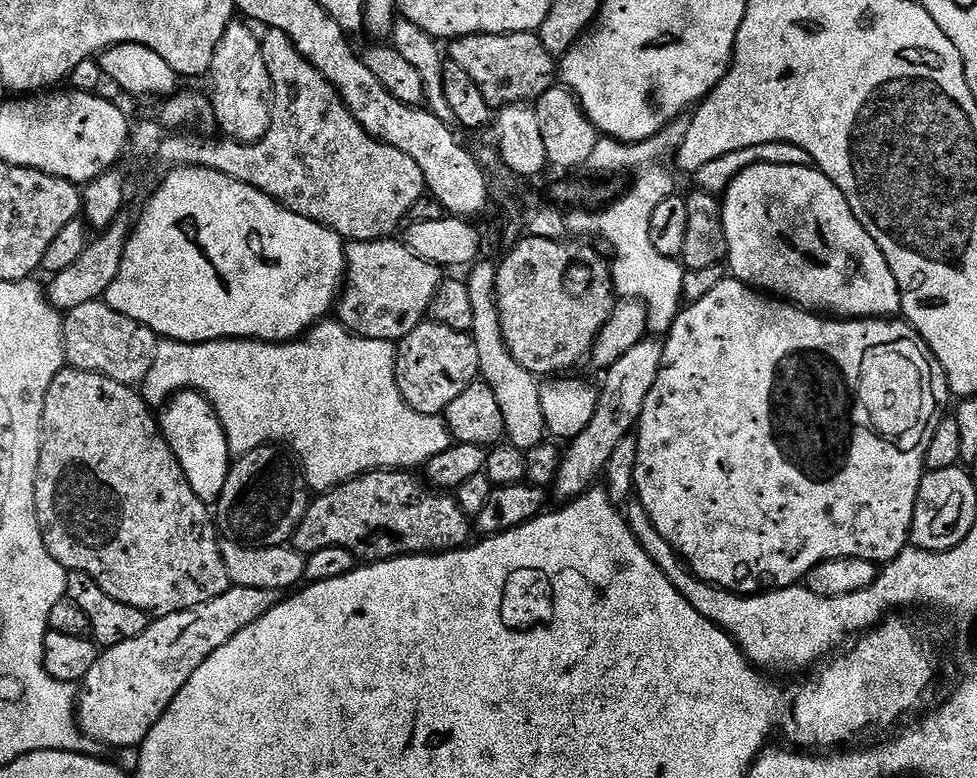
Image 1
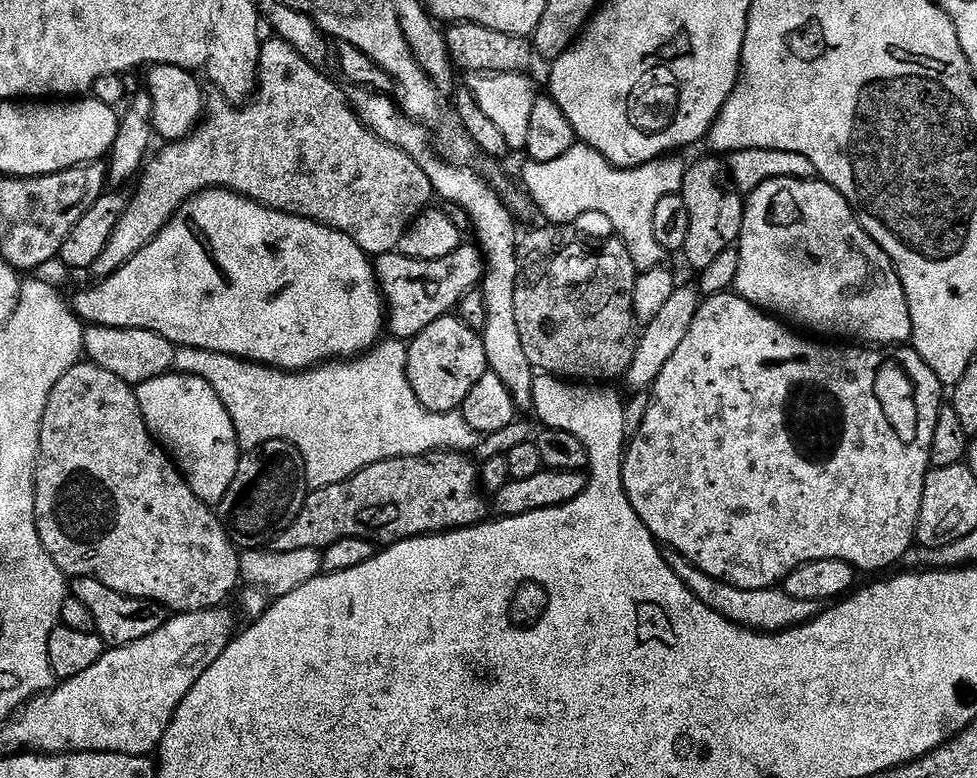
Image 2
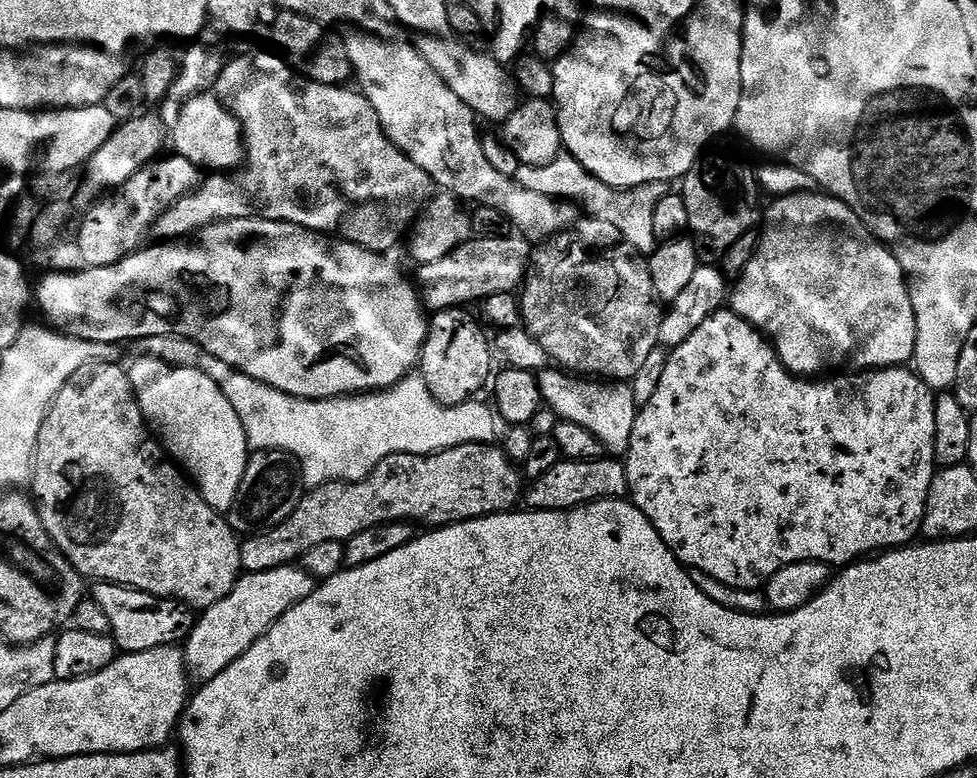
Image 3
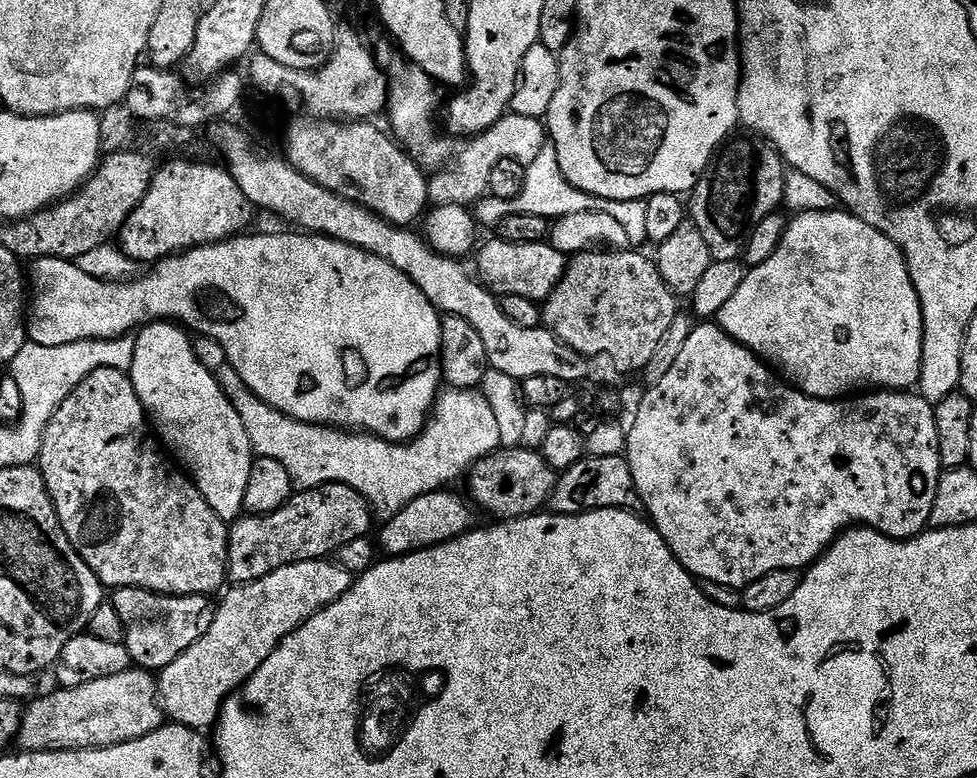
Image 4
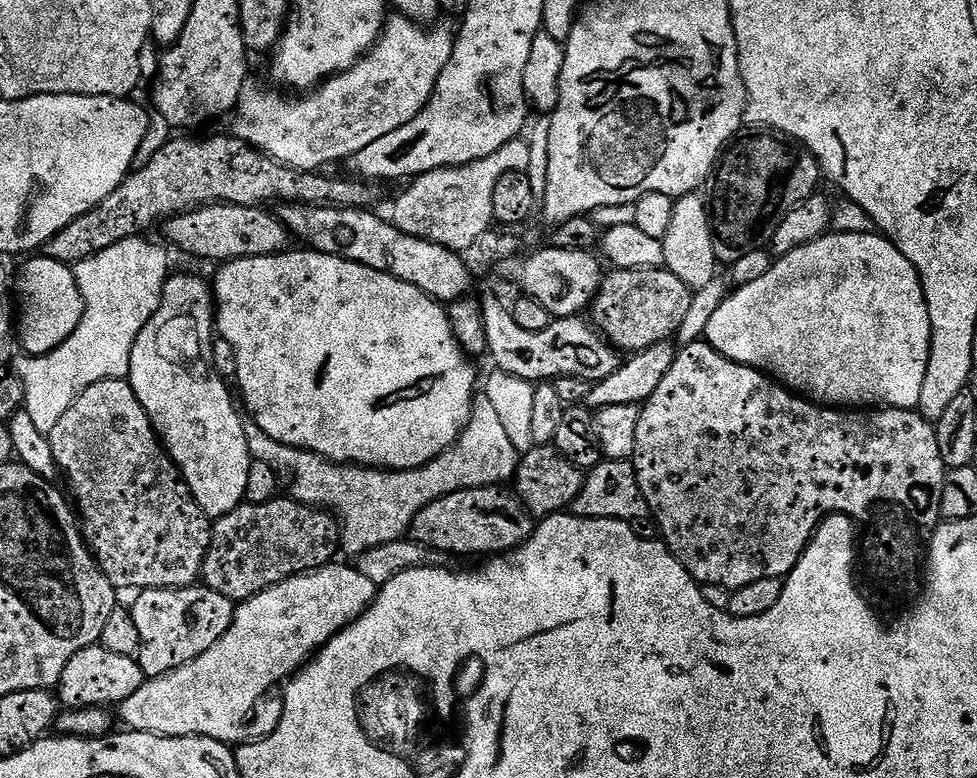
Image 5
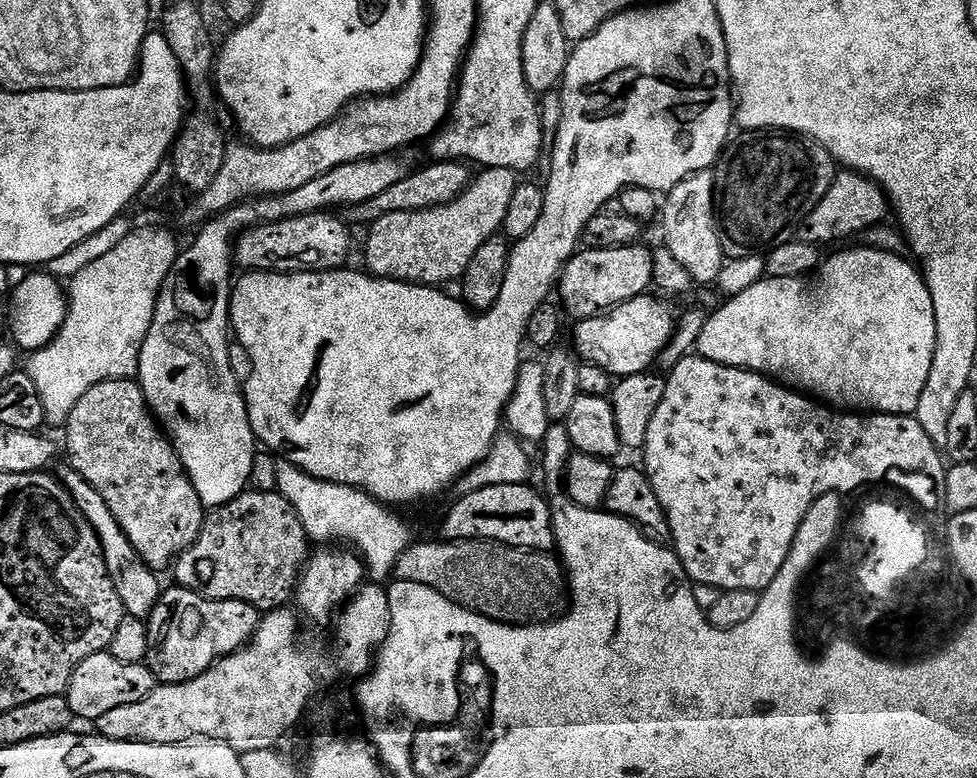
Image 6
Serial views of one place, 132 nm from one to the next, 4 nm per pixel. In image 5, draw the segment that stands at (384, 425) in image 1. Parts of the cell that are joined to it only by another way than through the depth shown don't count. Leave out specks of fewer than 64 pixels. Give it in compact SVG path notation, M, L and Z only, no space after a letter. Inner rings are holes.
M485 394L473 399L472 416L464 433L447 450L428 464L405 472L334 464L305 448L291 448L276 442L257 424L245 423L244 429L253 461L266 462L277 474L283 473L285 468L292 475L291 499L335 513L342 525L343 551L348 551L353 558L374 550L374 546L396 544L399 536L411 529L418 510L430 506L430 502L467 488L503 485L503 480L511 481L515 477L516 467L520 464L520 456L510 442L501 418Z

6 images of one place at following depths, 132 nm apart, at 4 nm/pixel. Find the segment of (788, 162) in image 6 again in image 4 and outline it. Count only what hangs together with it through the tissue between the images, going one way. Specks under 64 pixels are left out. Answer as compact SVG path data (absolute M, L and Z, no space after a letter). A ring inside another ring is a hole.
M736 134L717 151L690 193L690 220L702 230L713 260L740 260L758 222L784 203L786 165L768 140Z

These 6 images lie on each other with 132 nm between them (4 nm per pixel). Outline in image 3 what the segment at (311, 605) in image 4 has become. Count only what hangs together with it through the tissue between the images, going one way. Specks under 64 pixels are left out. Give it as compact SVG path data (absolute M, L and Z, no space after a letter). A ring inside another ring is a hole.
M300 566L271 568L265 572L241 575L226 598L199 613L183 645L184 663L188 666L191 679L203 682L222 674L222 670L242 658L242 654L246 654L246 650L250 650L250 646L254 646L254 642L258 642L258 638L262 638L262 634L266 634L270 626L282 618L282 614L286 614L286 610L302 602L317 586L312 575Z

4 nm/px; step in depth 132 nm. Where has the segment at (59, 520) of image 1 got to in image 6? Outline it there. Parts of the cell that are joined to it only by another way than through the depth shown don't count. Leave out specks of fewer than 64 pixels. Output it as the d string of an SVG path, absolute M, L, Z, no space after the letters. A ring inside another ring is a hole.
M135 379L107 380L82 394L78 406L70 414L67 463L106 500L117 519L118 526L141 556L142 562L153 570L161 570L173 563L198 538L204 525L206 509L194 486L188 481L188 472L176 453L173 441L162 431L155 415L144 398L144 389Z

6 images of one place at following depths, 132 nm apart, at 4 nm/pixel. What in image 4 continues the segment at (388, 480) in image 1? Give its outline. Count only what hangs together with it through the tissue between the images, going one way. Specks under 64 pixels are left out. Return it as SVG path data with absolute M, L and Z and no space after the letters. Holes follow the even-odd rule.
M523 446L501 447L472 465L466 476L467 495L479 511L481 508L482 511L489 512L497 521L517 520L523 516L537 515L543 509L540 507L543 504L545 507L551 501L557 475L538 450ZM323 484L320 488L305 488L297 491L278 510L265 516L241 515L231 525L228 533L228 580L239 586L258 582L258 578L266 578L266 574L274 574L274 570L282 570L282 566L290 566L294 562L310 562L325 559L329 554L339 553L346 542L354 542L354 538L362 538L371 533L374 513L371 504L358 490L345 484Z

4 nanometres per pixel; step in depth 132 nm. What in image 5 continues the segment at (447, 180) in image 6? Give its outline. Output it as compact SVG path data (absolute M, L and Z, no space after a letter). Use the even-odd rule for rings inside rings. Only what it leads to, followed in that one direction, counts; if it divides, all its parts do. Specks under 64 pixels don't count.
M188 134L181 136L184 136L181 140L172 140L169 144L162 145L149 158L148 165L141 172L136 170L128 175L122 182L122 186L118 186L118 190L110 194L110 198L106 198L94 210L82 214L82 218L70 222L66 230L54 234L54 238L50 238L50 242L44 245L43 255L63 264L75 266L80 260L90 258L126 238L144 236L151 224L158 223L159 225L167 221L169 216L188 212L191 208L201 208L204 204L241 204L255 208L268 206L271 200L276 200L275 202L318 204L334 208L368 208L376 200L376 192L372 189L375 187L369 186L363 179L331 180L330 177L324 176L328 174L320 170L299 172L296 168L279 164L265 152L259 152L256 148L249 146L245 140L240 140L231 134L208 136L205 140L191 140L188 137L191 135Z

